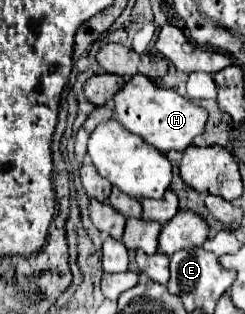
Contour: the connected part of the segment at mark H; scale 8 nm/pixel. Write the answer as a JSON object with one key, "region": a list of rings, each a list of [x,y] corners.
{"region":[[[133,76],[113,98],[115,102],[115,120],[127,128],[129,132],[139,134],[147,144],[155,146],[161,154],[167,154],[169,150],[183,152],[187,146],[191,146],[193,138],[203,134],[207,110],[201,106],[185,100],[173,90],[165,90],[157,86],[153,80],[145,76]]]}

